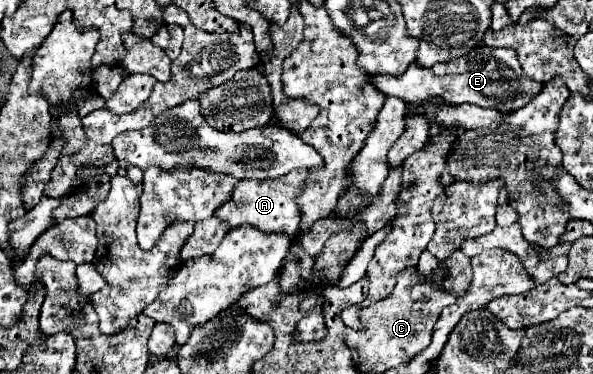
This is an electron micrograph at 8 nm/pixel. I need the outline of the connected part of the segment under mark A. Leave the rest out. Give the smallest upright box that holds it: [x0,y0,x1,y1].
[213,170,307,236]

